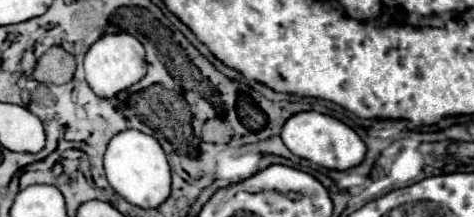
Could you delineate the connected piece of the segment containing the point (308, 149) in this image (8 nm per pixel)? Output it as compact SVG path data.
M301 111L291 115L291 119L287 119L283 125L281 139L289 147L289 151L295 153L297 157L309 159L317 165L323 165L327 169L337 169L337 171L345 171L349 167L359 165L367 151L361 137L349 125L345 125L343 121L331 115L323 115L317 111Z

